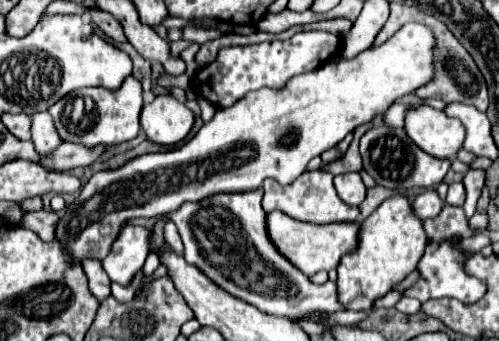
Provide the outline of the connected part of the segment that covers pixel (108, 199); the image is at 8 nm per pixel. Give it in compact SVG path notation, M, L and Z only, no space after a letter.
M408 22L382 46L368 48L354 58L340 58L336 62L328 62L316 68L314 72L294 76L278 90L260 88L256 92L248 92L234 106L216 110L214 118L206 122L200 132L184 146L160 154L138 156L118 170L96 172L90 182L80 190L80 196L66 208L64 218L60 218L60 224L56 228L56 240L62 242L64 248L68 248L72 258L78 262L82 262L84 258L104 260L122 224L130 218L152 218L164 212L172 212L180 208L180 204L184 204L186 200L196 202L216 192L256 190L266 178L280 180L280 184L290 184L306 170L308 162L314 156L320 156L322 152L334 148L346 138L346 134L354 132L362 124L372 122L374 116L384 118L386 110L398 98L414 94L420 86L432 82L436 74L434 46L436 36L432 28L418 22Z

